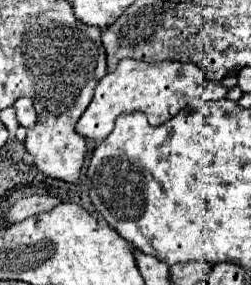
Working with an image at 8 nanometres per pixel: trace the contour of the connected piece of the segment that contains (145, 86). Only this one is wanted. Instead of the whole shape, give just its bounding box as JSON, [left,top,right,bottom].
[77,59,227,143]

